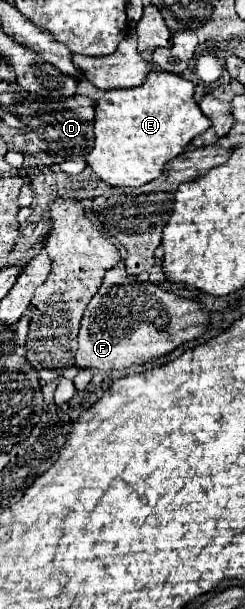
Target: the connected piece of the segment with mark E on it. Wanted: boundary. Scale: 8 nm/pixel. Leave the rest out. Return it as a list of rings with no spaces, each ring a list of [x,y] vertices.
[[[152,71],[144,85],[134,89],[106,91],[96,105],[96,145],[88,155],[88,165],[96,177],[112,187],[140,187],[162,175],[168,161],[178,157],[190,141],[210,127],[210,119],[194,101],[194,85],[176,73]]]

